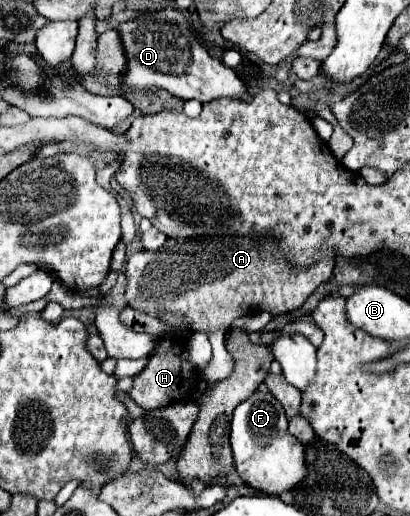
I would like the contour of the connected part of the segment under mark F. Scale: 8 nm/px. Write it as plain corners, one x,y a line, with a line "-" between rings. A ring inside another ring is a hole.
257,390
235,408
231,422
231,448
241,480
265,494
281,494
291,490
307,474
303,444
287,430
285,410
269,392

